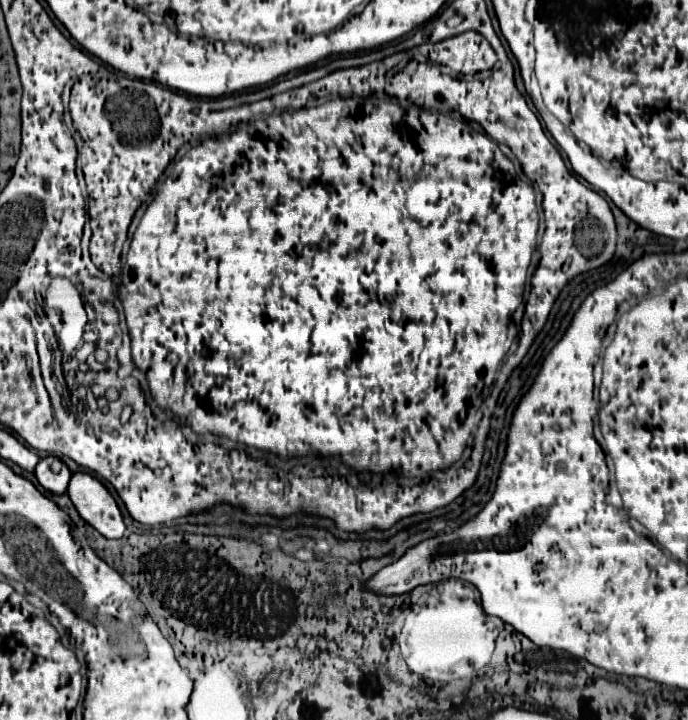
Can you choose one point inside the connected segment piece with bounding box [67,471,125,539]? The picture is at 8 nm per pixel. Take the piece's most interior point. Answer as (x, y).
(90, 497)

